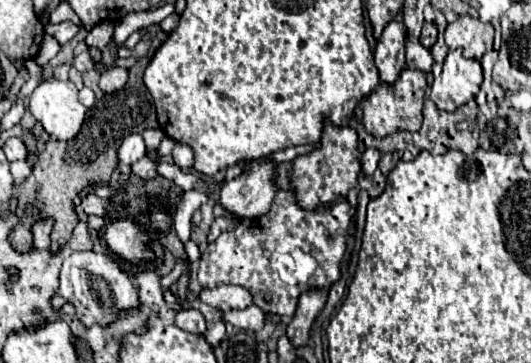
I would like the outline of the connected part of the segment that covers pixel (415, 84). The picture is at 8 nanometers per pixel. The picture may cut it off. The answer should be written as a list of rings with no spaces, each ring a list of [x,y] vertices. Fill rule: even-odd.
[[[404,69],[396,83],[380,83],[380,87],[370,93],[360,105],[364,111],[362,123],[374,137],[386,137],[394,131],[418,131],[422,125],[422,99],[426,91],[426,73],[420,69]]]

